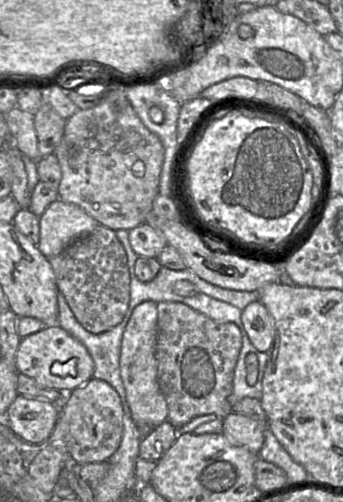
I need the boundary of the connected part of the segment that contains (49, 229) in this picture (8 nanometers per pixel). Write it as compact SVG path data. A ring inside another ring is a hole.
M57 199L39 218L38 250L46 257L63 252L76 240L89 235L99 224L80 207Z

